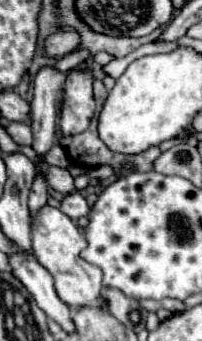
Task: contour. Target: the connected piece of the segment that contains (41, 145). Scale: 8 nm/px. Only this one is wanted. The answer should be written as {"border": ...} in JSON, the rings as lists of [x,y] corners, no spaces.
{"border":[[[45,65],[45,67],[39,69],[39,73],[35,77],[35,91],[33,91],[33,101],[31,101],[31,107],[33,107],[31,131],[33,131],[33,149],[37,151],[37,159],[43,159],[43,153],[49,151],[55,145],[55,111],[57,111],[57,101],[59,101],[59,95],[63,91],[63,87],[65,87],[67,75],[71,71],[73,69],[59,71],[53,65]]]}

